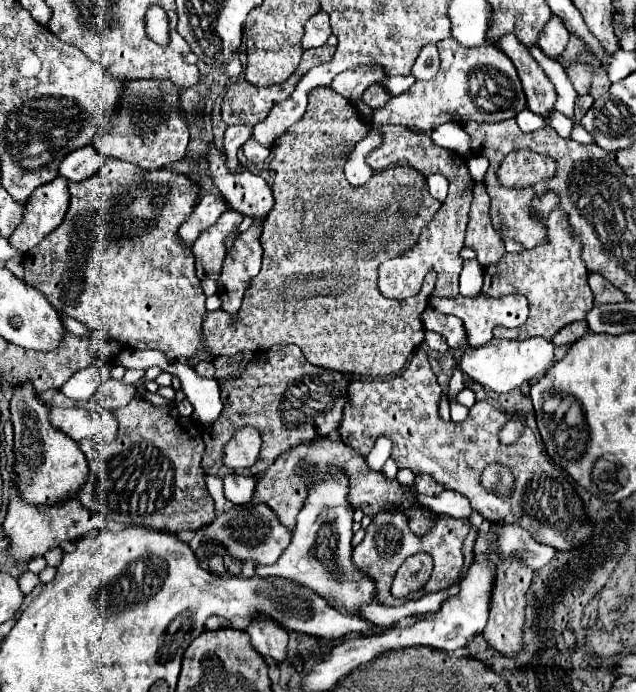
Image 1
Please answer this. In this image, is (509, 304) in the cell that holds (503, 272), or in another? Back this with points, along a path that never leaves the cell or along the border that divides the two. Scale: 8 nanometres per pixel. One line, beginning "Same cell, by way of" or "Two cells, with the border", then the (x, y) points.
Two cells, with the border (488, 294), (489, 296), (494, 297), (504, 296), (505, 294), (512, 293), (519, 293), (525, 295), (527, 297), (527, 302), (529, 302), (529, 308)

